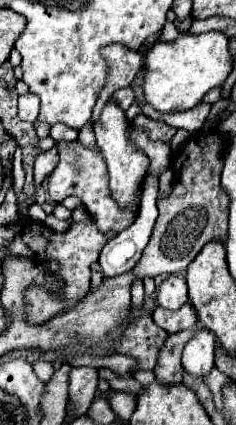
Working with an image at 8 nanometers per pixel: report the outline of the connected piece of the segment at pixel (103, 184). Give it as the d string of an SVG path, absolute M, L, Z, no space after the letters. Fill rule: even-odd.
M58 141L56 145L58 145L58 165L48 175L48 195L50 195L50 199L60 203L68 195L76 195L86 205L86 209L90 211L94 223L98 225L98 229L104 235L110 233L110 231L122 231L128 225L132 225L132 221L136 219L134 213L126 211L126 209L120 209L112 201L112 195L110 195L110 189L108 189L108 173L106 173L104 159L100 155L94 155L94 151L90 151L90 149L84 149L82 145L76 145L74 141L72 143ZM78 155L80 155L80 163L76 167L74 159ZM92 157L94 157L94 163L92 163Z

